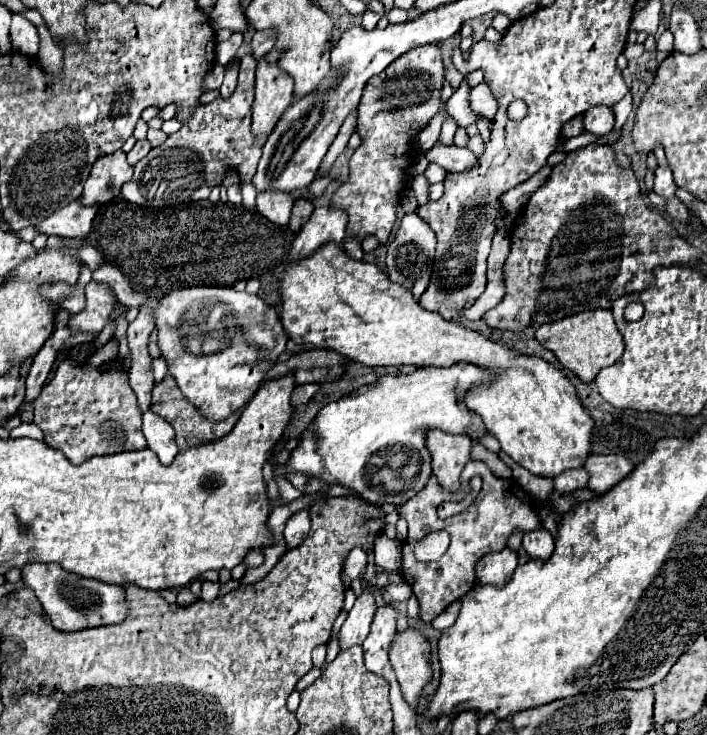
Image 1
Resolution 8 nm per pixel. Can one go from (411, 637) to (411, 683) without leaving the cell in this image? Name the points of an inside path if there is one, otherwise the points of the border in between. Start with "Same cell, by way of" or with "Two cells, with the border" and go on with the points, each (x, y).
Same cell, by way of (407, 661)

